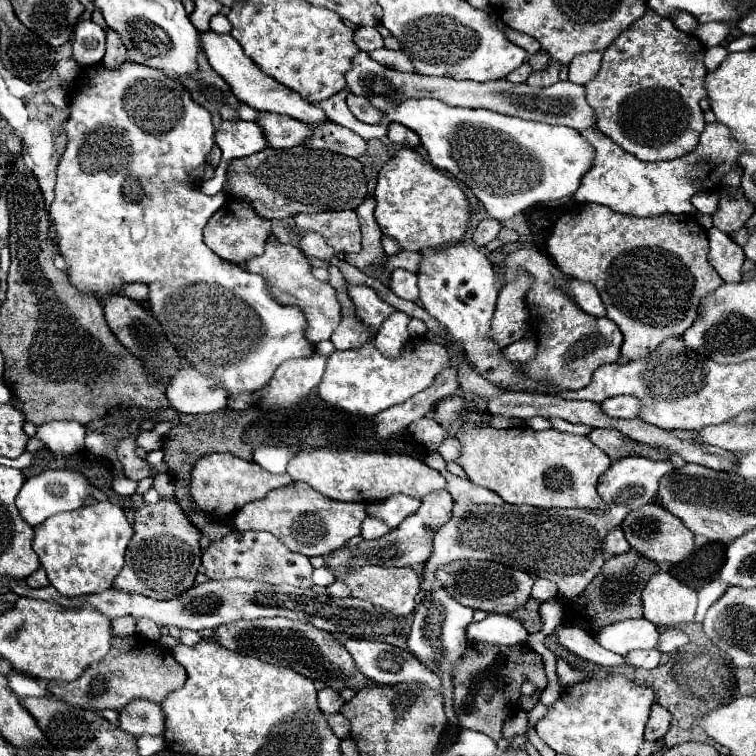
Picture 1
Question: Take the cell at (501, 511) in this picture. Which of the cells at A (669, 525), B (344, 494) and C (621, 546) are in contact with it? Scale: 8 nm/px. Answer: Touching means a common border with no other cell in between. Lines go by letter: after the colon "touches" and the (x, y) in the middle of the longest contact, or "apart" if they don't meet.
A: touches (624, 516)
B: touches (444, 479)
C: touches (605, 539)

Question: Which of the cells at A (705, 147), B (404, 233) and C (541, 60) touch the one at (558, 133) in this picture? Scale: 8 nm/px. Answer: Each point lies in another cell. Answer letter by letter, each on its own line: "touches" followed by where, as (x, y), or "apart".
A: touches (593, 162)
B: touches (435, 166)
C: apart

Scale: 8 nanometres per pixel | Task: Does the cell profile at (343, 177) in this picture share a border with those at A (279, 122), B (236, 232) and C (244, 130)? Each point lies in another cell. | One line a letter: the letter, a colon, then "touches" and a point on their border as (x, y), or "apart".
A: touches (282, 148)
B: touches (251, 206)
C: touches (246, 156)

